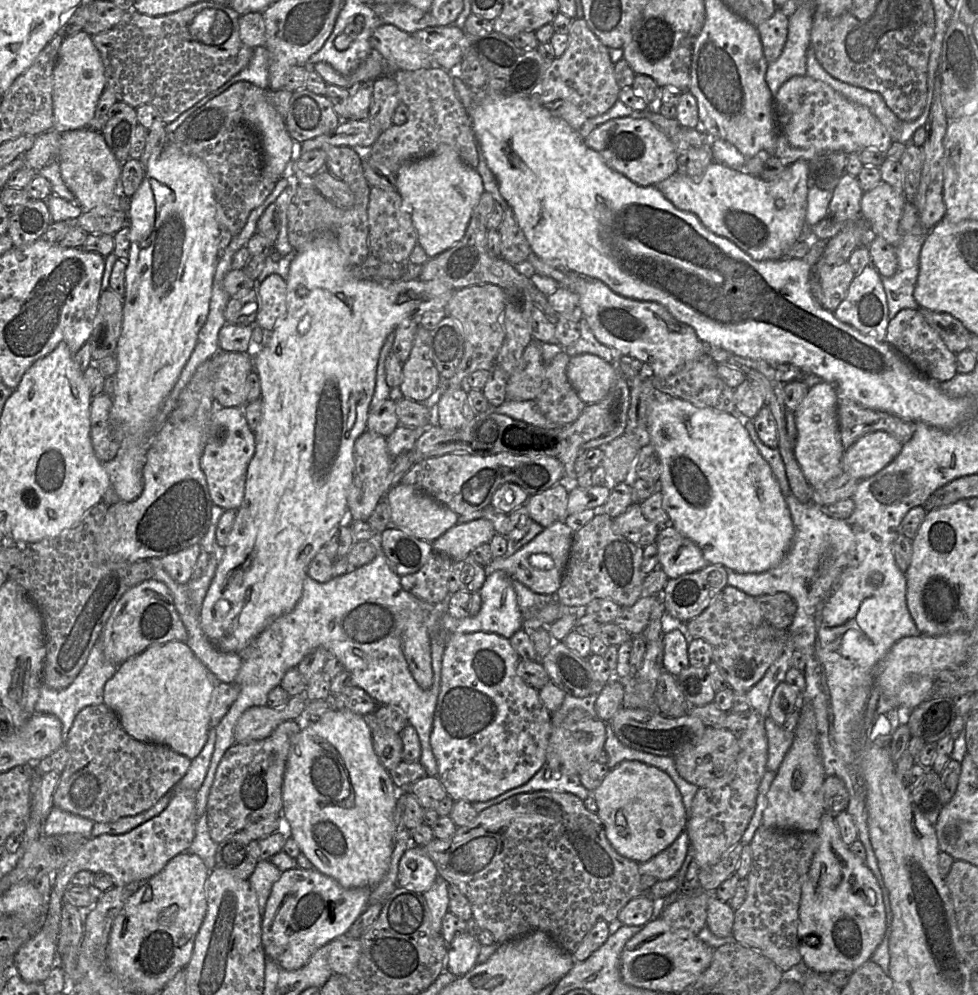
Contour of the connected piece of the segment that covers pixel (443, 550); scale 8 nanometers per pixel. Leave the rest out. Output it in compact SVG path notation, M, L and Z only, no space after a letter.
M484 518L458 523L431 542L434 552L446 555L452 561L465 559L476 547L489 543L495 530Z

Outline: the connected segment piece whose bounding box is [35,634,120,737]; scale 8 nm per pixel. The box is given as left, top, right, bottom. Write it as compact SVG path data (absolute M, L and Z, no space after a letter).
M101 634L101 637L93 646L84 667L67 688L55 690L43 685L42 683L39 691L39 697L35 704L35 712L56 716L61 722L62 734L66 737L77 714L82 709L92 705L103 704L104 686L106 682L114 676L119 665L120 664L112 664L106 659L103 651Z

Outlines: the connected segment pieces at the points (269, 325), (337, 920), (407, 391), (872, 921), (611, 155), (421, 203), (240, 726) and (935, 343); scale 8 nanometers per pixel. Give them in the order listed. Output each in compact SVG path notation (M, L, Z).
M278 274L257 283L256 325L263 331L273 331L287 312L287 284Z
M296 867L284 871L274 883L262 915L262 944L266 957L285 970L304 967L319 948L346 934L367 908L372 889L345 888L315 868Z
M420 323L410 356L402 365L403 379L400 391L403 397L424 402L444 384L432 358L430 332Z
M824 812L818 829L819 846L813 856L810 869L802 885L799 906L798 937L802 961L809 970L817 973L833 973L840 970L854 972L868 960L882 942L886 930L886 915L882 891L866 865L843 842L834 816Z
M613 118L596 126L585 143L597 151L608 166L640 186L656 186L677 172L679 152L670 138L644 118Z
M440 144L430 155L403 163L395 176L397 192L411 214L417 243L429 259L463 238L485 189L477 170L467 165L453 147Z
M306 690L297 696L290 696L282 707L252 706L239 717L235 728L236 743L267 738L281 723L296 720L306 707L308 698Z
M902 309L889 321L885 342L901 354L924 376L942 383L956 374L956 354L951 352L939 334L926 322L919 309Z

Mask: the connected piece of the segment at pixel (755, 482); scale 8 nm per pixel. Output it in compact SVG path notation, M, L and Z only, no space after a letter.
M657 390L648 406L646 421L650 444L655 448L661 463L659 491L662 493L663 507L669 516L671 526L683 536L695 542L701 549L704 558L711 565L722 565L726 569L737 573L761 573L778 566L792 545L794 525L779 483L770 465L751 440L743 419L736 413L727 413L710 407L696 406L689 401L672 397Z

